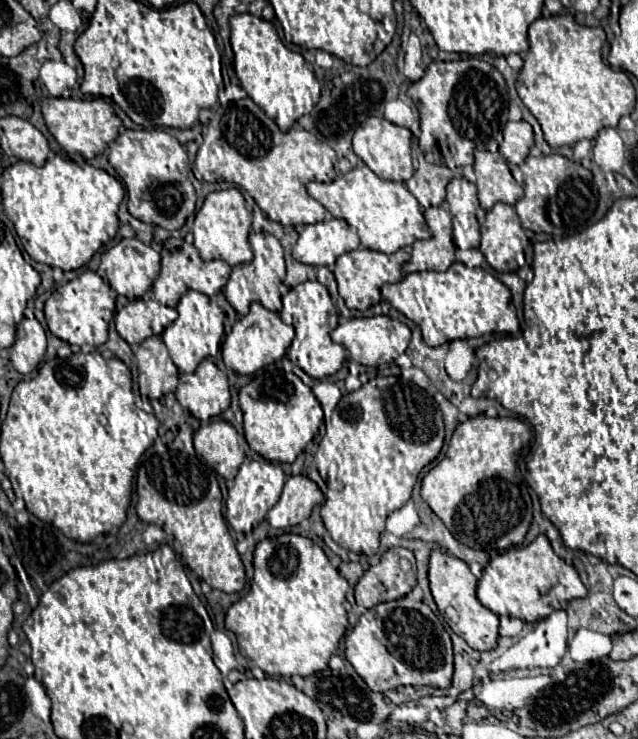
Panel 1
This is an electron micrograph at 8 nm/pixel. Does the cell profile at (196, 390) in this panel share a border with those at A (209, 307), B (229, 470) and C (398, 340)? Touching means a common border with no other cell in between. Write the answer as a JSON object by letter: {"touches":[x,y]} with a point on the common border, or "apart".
{"A":{"touches":[195,368]},"B":{"touches":[209,420]},"C":"apart"}

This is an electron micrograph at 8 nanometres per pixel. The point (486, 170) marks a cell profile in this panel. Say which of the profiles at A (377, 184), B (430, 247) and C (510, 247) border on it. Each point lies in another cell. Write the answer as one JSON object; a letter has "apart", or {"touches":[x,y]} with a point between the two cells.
{"A":"apart","B":"apart","C":{"touches":[500,201]}}

